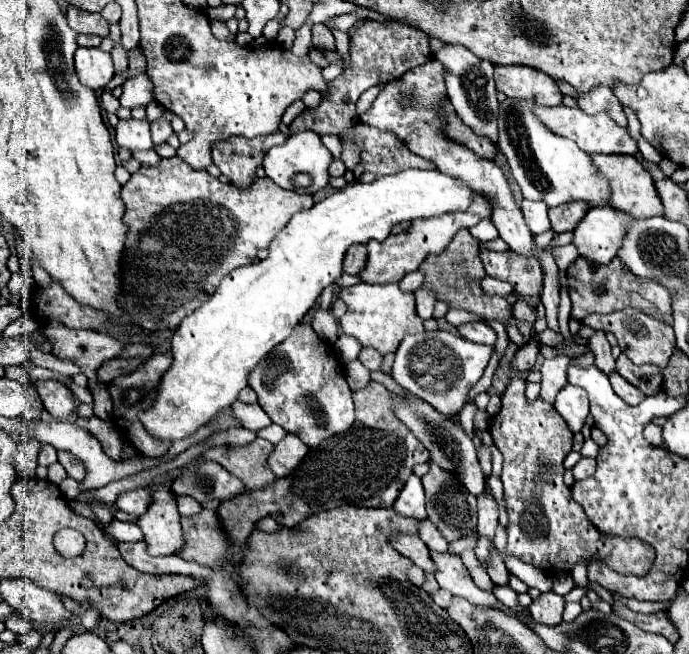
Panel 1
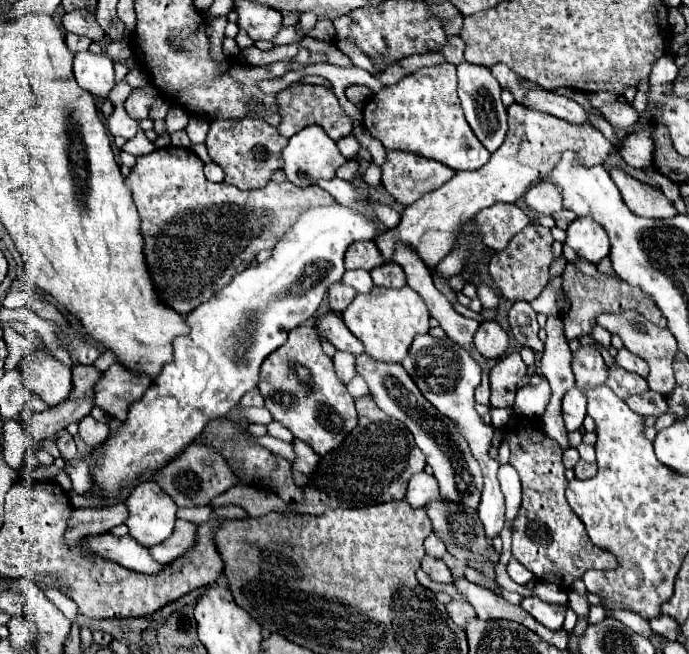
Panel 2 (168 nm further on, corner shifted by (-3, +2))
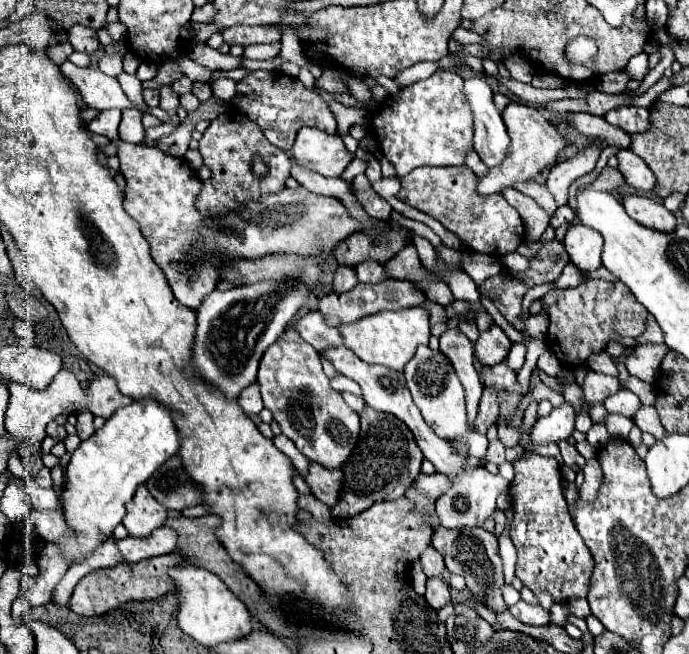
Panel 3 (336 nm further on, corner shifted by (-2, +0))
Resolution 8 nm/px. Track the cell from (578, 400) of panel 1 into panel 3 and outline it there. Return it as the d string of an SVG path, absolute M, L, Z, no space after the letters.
M563 402L559 408L553 408L549 416L539 418L535 422L531 438L535 444L559 442L563 438L569 438L573 430L575 430L575 408L569 402Z

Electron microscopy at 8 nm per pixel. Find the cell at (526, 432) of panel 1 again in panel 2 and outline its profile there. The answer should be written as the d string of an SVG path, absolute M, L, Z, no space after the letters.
M514 424L514 428L504 432L504 442L510 444L512 452L510 464L518 470L522 480L522 506L512 528L514 558L538 580L554 582L562 590L570 590L572 582L582 578L586 570L614 570L618 560L590 542L582 520L570 510L564 498L568 482L564 478L562 448L552 438L534 444L528 436L530 428L524 428L524 424Z

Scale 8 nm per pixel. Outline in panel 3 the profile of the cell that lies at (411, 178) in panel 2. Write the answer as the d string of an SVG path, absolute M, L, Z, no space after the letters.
M467 166L415 168L407 176L399 178L399 182L401 190L395 196L397 200L439 220L473 252L505 256L509 252L515 252L517 246L523 242L525 226L519 218L519 212L509 206L501 194L493 194L493 198L481 198L477 194L477 176Z

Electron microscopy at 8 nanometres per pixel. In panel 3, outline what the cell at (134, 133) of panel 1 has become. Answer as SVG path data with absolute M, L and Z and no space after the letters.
M113 108L113 110L101 112L93 122L87 124L87 128L91 132L95 132L95 134L103 134L109 140L117 142L117 140L121 140L119 138L119 122L121 122L121 110Z

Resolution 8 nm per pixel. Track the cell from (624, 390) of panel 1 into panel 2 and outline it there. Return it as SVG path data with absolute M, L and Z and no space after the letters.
M646 390L644 394L636 394L636 396L630 396L626 400L626 404L630 406L632 412L640 412L640 416L648 418L648 416L662 416L668 412L668 406L666 406L666 400L662 394L658 392L652 392L652 390Z

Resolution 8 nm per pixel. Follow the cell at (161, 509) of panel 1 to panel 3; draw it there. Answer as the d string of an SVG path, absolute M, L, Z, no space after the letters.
M145 484L137 488L133 500L127 502L125 508L127 508L127 514L123 518L123 526L133 538L147 538L153 530L163 526L167 520L167 508L161 506L149 494Z

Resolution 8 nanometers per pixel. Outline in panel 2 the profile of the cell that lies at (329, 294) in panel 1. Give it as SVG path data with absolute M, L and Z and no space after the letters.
M346 270L342 282L354 286L360 294L368 294L374 288L370 272L366 272L366 270Z

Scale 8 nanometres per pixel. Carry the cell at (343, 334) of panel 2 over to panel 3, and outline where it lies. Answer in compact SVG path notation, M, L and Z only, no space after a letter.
M315 310L307 312L295 326L295 330L301 334L301 338L311 344L315 350L327 350L331 346L343 346L343 336L339 328L325 324L325 316Z

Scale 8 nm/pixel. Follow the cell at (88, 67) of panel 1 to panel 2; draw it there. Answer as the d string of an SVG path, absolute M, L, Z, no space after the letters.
M88 50L74 56L74 76L84 90L98 98L108 98L116 84L114 62L104 54L92 54Z

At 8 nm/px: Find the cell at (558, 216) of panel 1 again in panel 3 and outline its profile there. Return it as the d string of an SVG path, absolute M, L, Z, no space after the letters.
M561 206L561 208L557 208L555 214L551 216L551 226L553 226L553 228L559 228L559 226L563 226L563 224L571 224L573 218L575 218L573 210L571 210L569 206Z

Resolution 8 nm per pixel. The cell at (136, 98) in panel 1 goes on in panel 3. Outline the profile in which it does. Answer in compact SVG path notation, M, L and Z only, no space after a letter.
M135 108L123 112L119 134L121 134L121 138L125 142L133 142L133 144L141 144L143 142L145 130L141 126L141 116L143 116L143 112L141 110L135 110Z

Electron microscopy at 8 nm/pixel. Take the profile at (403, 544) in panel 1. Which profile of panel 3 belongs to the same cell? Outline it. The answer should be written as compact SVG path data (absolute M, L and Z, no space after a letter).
M437 576L437 578L427 578L427 592L425 592L425 600L429 602L429 606L433 606L435 610L443 608L449 600L451 600L451 590L449 584Z

